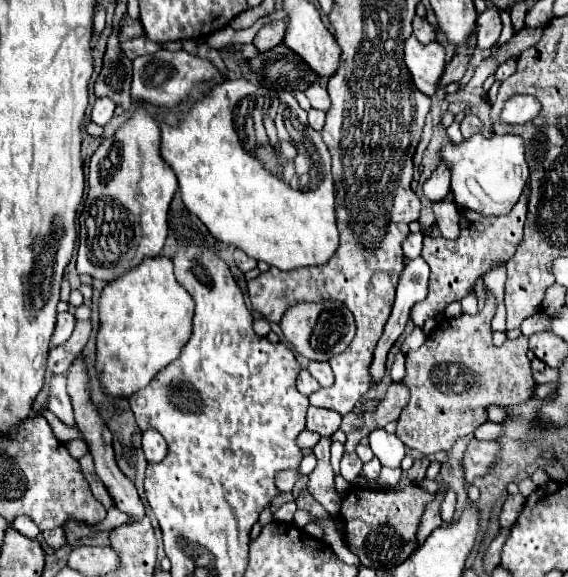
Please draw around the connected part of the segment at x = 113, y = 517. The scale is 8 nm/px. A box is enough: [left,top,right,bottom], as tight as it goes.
[95,507,129,531]

